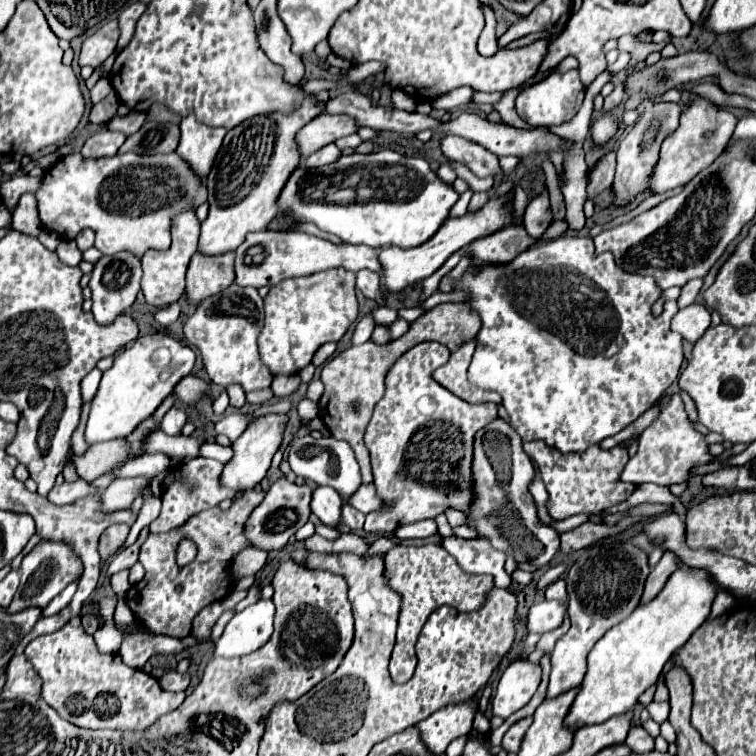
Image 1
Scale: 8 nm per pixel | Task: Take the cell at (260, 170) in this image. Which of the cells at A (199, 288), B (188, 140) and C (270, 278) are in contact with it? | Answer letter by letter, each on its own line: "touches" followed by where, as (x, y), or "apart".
A: touches (214, 255)
B: touches (215, 157)
C: touches (246, 234)

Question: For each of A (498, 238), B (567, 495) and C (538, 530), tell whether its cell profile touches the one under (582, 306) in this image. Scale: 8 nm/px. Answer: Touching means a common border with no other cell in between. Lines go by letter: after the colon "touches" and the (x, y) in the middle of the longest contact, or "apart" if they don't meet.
A: touches (510, 260)
B: touches (559, 449)
C: touches (516, 431)

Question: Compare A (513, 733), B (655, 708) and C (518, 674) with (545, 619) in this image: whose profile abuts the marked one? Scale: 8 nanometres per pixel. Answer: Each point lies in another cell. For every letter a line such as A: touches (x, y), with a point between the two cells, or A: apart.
A: apart
B: apart
C: apart

